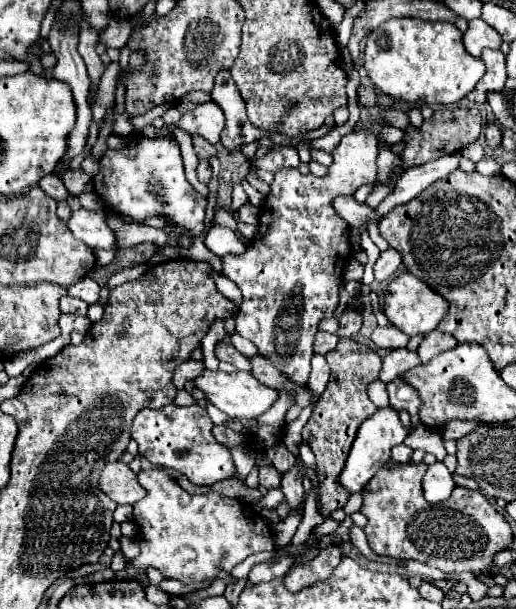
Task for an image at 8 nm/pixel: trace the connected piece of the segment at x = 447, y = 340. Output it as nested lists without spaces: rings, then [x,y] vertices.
[[[432,330],[430,334],[424,336],[424,340],[418,346],[418,356],[422,362],[428,362],[430,358],[434,358],[440,352],[452,350],[456,346],[456,340],[450,334],[444,334],[440,330]]]

